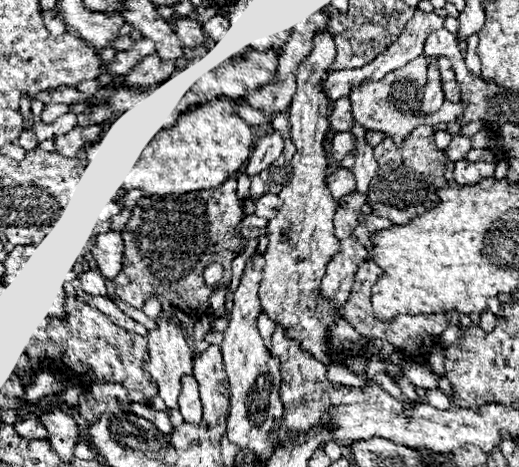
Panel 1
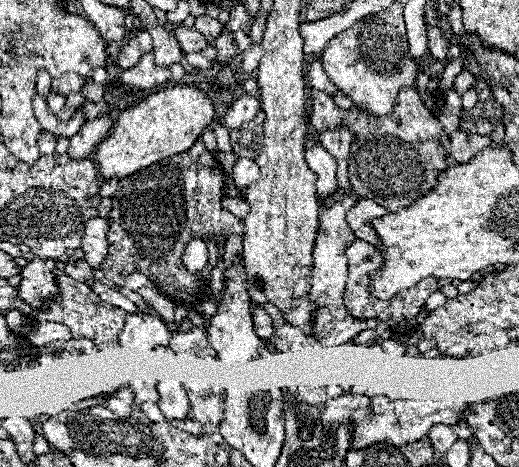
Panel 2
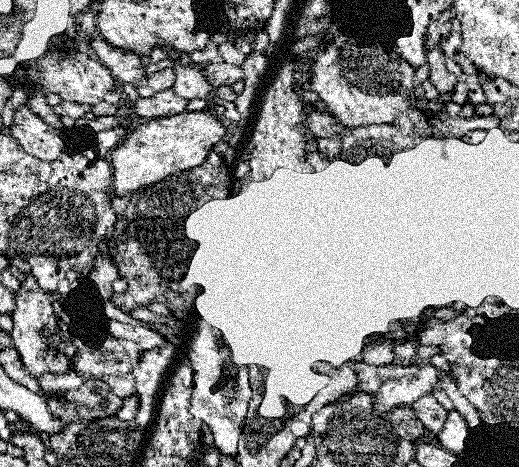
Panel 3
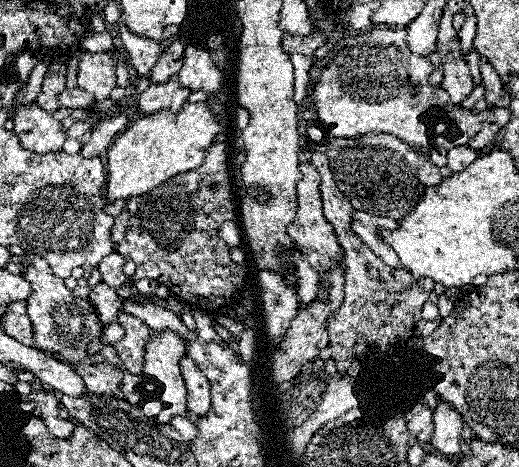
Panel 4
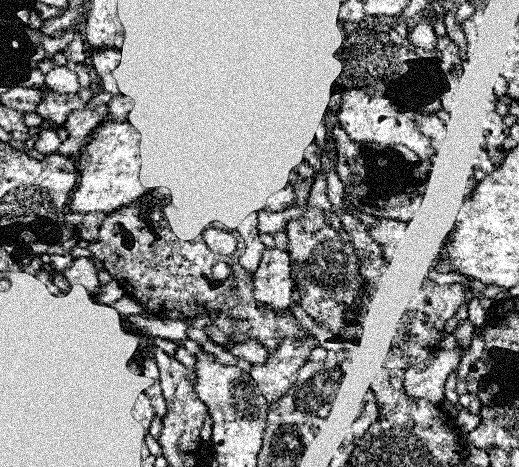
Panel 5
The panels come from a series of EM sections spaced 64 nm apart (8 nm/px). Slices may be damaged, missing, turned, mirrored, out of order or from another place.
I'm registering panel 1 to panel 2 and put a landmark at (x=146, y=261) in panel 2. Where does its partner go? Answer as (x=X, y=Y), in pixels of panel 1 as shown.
(x=163, y=283)

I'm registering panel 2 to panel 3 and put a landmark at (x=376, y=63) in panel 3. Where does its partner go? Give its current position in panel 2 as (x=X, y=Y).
(x=386, y=44)

